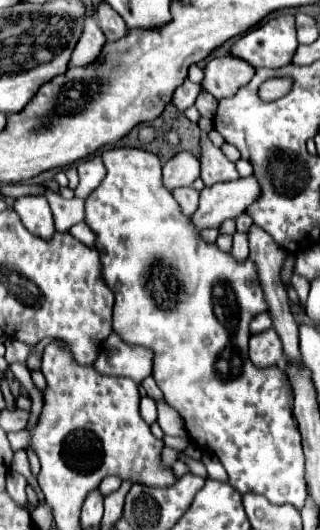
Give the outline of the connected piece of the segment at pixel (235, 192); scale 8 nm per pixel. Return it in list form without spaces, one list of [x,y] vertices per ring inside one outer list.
[[[255,177],[237,179],[229,183],[217,183],[205,187],[199,197],[199,207],[191,215],[193,225],[203,231],[207,227],[219,229],[225,219],[235,219],[259,197],[259,185]]]

